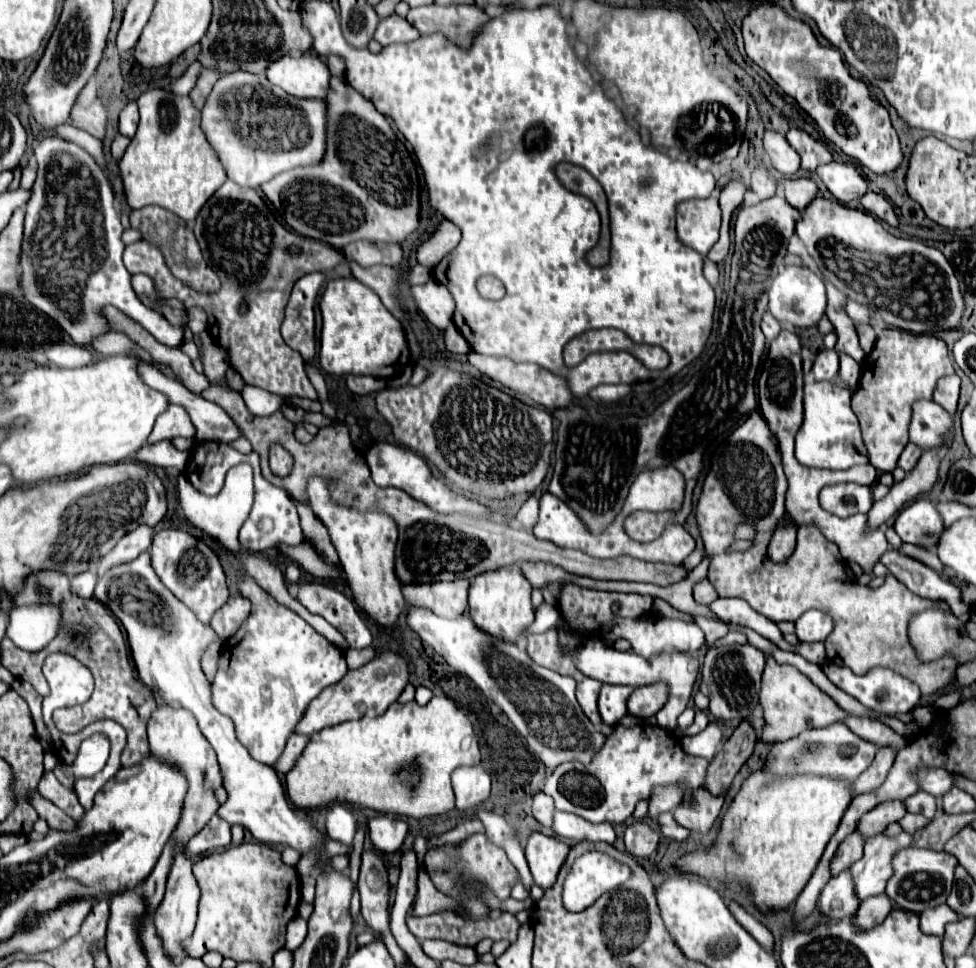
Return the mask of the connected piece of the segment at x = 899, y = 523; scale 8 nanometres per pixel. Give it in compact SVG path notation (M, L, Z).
M918 498L898 514L894 530L902 542L932 550L938 546L944 532L944 522L928 498Z

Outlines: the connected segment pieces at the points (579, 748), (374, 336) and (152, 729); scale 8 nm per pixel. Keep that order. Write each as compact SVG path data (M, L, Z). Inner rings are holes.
M412 604L406 610L406 622L456 672L468 676L486 698L494 700L494 704L506 712L514 728L528 742L530 752L546 766L556 768L558 764L570 760L588 764L602 748L606 736L584 716L580 704L576 702L574 678L538 666L516 642L500 640L476 628L468 612L450 620L436 616L428 608Z
M354 278L330 280L322 294L320 310L324 320L320 336L320 364L328 374L392 378L392 370L402 370L408 364L408 344L402 334L402 325L384 307L376 292L362 282Z
M168 704L158 706L148 720L148 742L150 742L150 752L154 756L176 764L188 778L188 794L184 800L178 828L174 832L176 842L180 842L182 846L182 842L188 842L198 830L202 830L220 808L214 796L214 790L222 786L220 766L216 764L216 754L212 752L212 746L208 744L208 740L204 740L196 724L196 718L184 708L168 708Z

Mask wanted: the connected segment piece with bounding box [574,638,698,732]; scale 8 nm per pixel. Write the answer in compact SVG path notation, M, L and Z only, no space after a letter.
M594 638L590 642L582 642L582 646L578 648L576 656L574 656L574 664L576 668L594 678L594 680L600 680L600 682L606 682L606 684L628 684L628 686L646 686L646 684L652 684L652 682L658 682L658 680L664 680L668 686L670 686L670 696L668 696L668 702L666 706L656 714L656 722L660 728L664 730L670 730L674 732L674 728L678 726L676 720L678 716L684 712L684 708L688 706L688 700L690 700L690 694L692 694L692 684L696 680L696 674L698 674L698 660L696 658L686 658L684 654L680 652L662 652L660 656L654 656L652 660L644 660L642 656L634 654L632 650L628 652L620 652L620 650L614 650L610 646L604 646L602 640Z

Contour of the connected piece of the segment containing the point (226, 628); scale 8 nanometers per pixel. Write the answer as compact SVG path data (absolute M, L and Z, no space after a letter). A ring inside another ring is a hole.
M230 598L212 618L212 628L220 638L228 638L230 634L234 634L240 624L248 618L252 610L252 602L248 598Z

